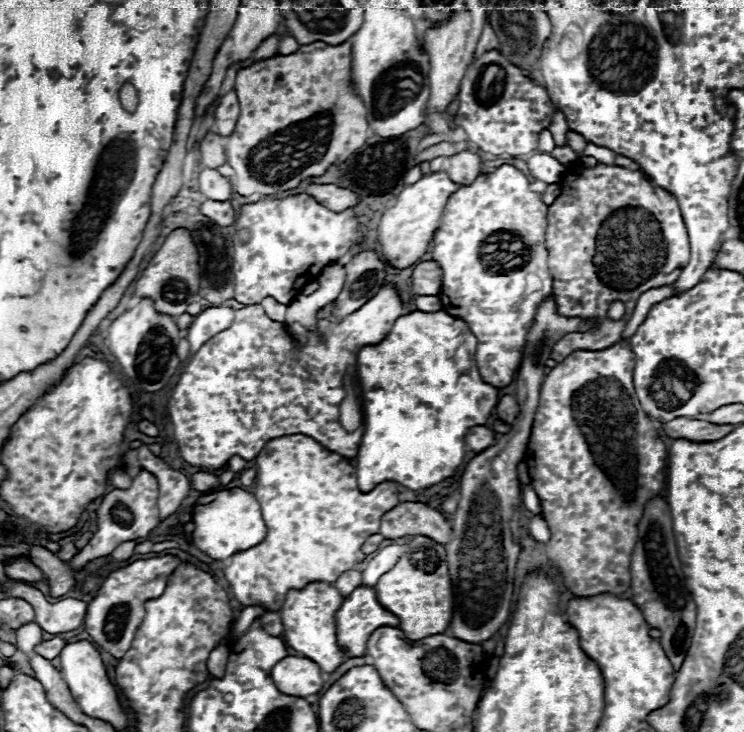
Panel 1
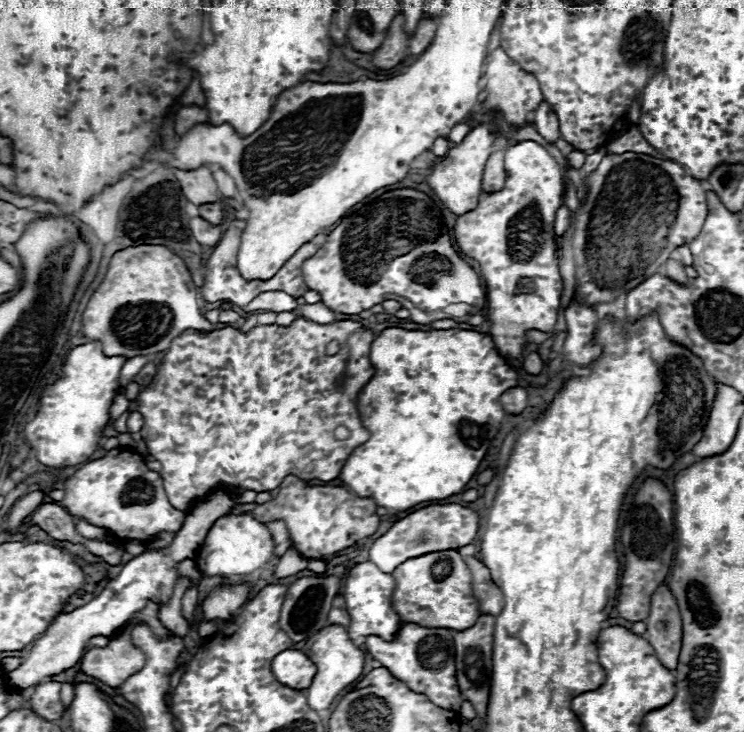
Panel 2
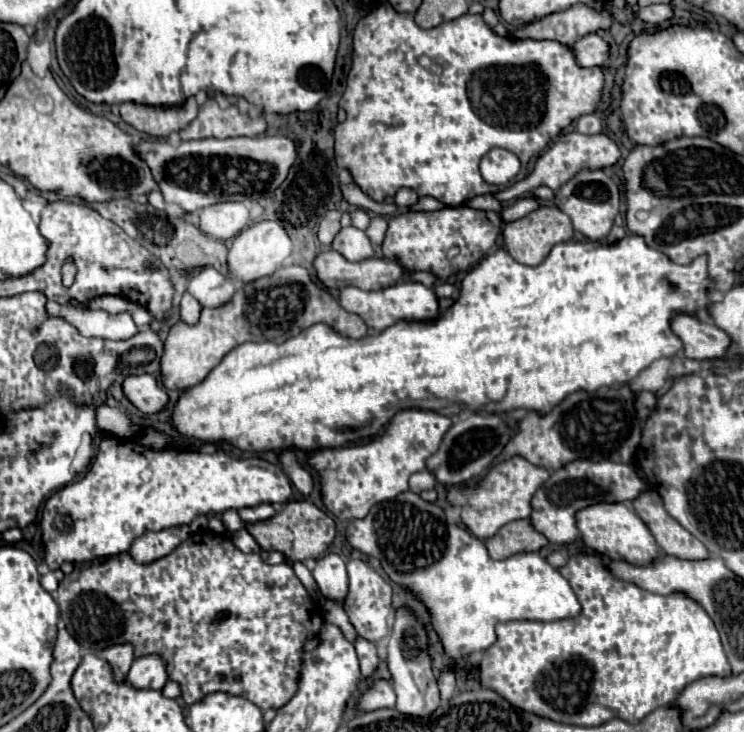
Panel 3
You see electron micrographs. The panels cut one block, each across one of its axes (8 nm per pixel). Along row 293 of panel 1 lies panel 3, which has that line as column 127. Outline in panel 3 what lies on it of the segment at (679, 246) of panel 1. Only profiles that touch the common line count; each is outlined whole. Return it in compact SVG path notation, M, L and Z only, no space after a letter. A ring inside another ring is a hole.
M196 532L194 536L190 536L186 542L182 542L172 554L158 558L156 562L150 564L138 564L132 560L130 554L118 554L106 560L98 560L98 562L90 562L90 564L80 564L72 570L72 574L68 574L58 590L56 590L58 598L58 608L60 608L60 618L66 622L66 630L74 636L74 640L86 648L86 650L94 650L96 654L100 654L102 650L110 648L110 646L118 646L118 644L132 644L134 646L134 656L148 656L148 654L158 654L164 664L166 664L166 672L168 672L168 680L178 682L180 684L180 692L186 704L194 704L198 700L202 700L206 694L212 692L228 692L228 694L236 694L236 696L244 696L250 702L254 702L262 712L266 712L268 708L280 708L284 706L296 692L296 682L298 682L298 670L302 664L302 646L306 642L306 638L316 636L320 626L322 626L322 618L318 616L318 604L312 602L312 598L308 596L306 588L302 586L302 582L296 578L294 570L288 564L278 564L278 566L268 566L262 562L262 558L258 554L244 554L240 552L228 536L222 534L206 534L206 532Z

